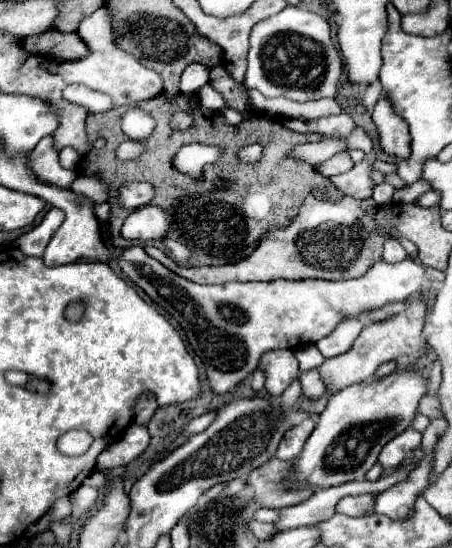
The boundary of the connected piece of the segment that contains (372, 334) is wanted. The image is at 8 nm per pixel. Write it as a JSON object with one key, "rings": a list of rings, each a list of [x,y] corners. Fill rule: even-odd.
{"rings":[[[415,298],[415,300],[405,300],[405,304],[407,304],[407,308],[403,312],[393,314],[381,322],[373,322],[371,326],[365,326],[363,332],[359,334],[359,338],[355,340],[355,344],[351,346],[351,350],[347,350],[341,356],[327,358],[321,364],[321,374],[327,384],[325,396],[329,396],[329,388],[345,388],[349,384],[371,378],[373,372],[377,370],[377,366],[381,366],[385,362],[393,362],[403,356],[417,358],[417,360],[425,358],[425,342],[421,340],[423,322],[425,322],[425,314],[427,314],[425,300]]]}

